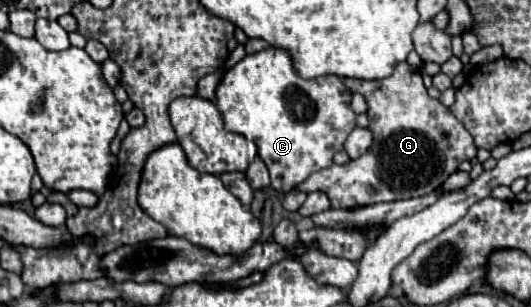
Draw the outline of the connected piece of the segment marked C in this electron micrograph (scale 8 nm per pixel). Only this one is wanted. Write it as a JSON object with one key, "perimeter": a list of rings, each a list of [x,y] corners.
{"perimeter":[[[273,46],[247,54],[223,72],[215,96],[225,128],[255,142],[277,192],[289,192],[311,172],[331,166],[335,152],[343,150],[343,142],[355,128],[355,112],[349,106],[351,92],[341,78],[319,76],[305,80],[291,66],[289,54]]]}

